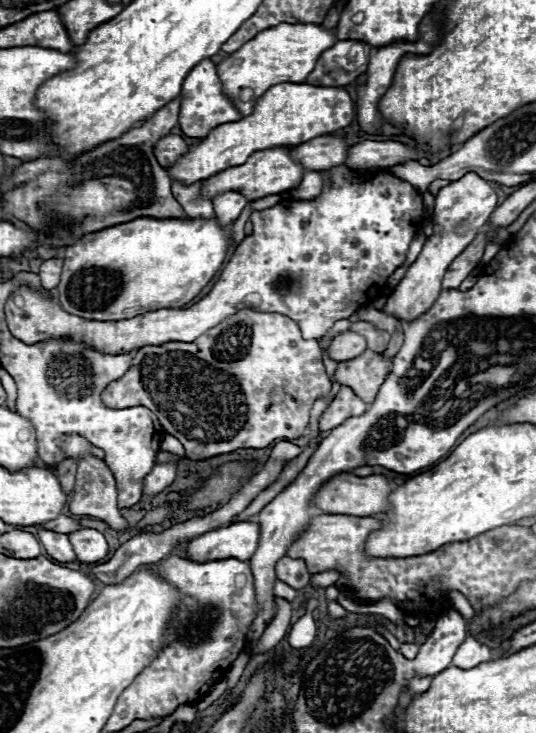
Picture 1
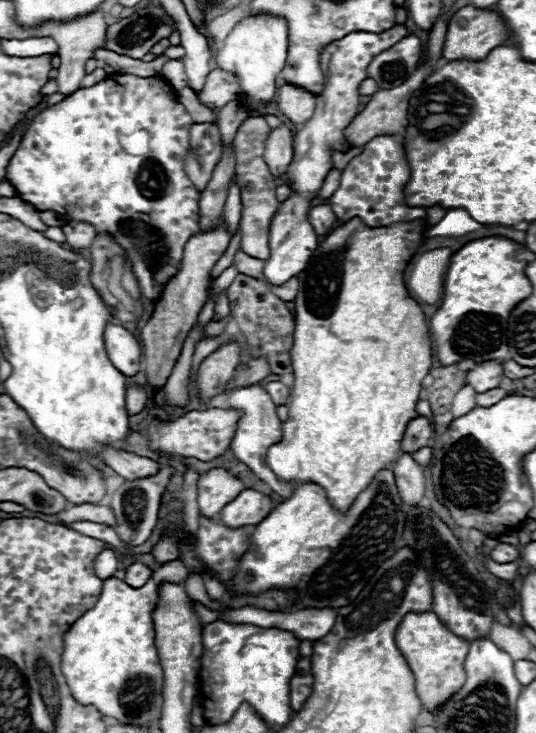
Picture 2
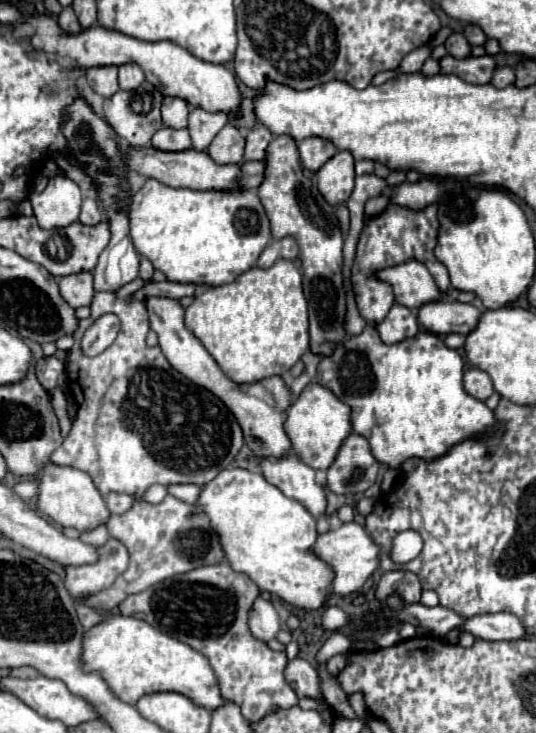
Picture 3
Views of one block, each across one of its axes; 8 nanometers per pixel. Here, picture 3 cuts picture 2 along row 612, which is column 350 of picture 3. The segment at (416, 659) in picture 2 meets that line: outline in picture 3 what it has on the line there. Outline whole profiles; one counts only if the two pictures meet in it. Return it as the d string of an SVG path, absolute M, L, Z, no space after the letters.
M310 384L298 396L298 400L288 410L286 434L294 442L296 456L314 470L328 470L342 446L342 442L352 434L350 406L334 396L332 390L320 384Z

